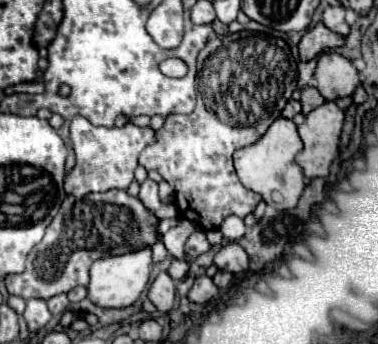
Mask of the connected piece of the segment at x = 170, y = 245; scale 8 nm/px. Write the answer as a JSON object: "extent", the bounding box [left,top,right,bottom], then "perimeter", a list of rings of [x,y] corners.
{"extent":[163,219,195,259],"perimeter":[[[181,219],[181,223],[173,229],[169,229],[165,235],[163,235],[163,245],[167,247],[167,251],[175,257],[175,259],[185,259],[187,253],[185,253],[185,241],[187,237],[195,231],[195,225],[189,221],[189,219]]]}

